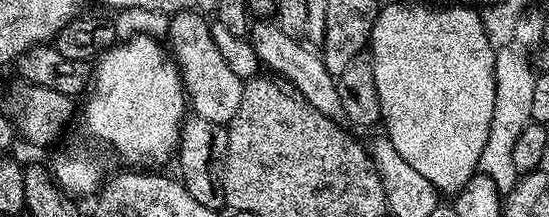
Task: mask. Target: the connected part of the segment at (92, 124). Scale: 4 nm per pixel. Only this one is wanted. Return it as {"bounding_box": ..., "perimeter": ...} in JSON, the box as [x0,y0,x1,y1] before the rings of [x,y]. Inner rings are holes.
{"bounding_box":[85,34,187,164],"perimeter":[[[145,34],[118,41],[96,59],[91,74],[85,126],[99,141],[113,146],[114,152],[122,154],[129,164],[172,159],[181,140],[181,124],[187,117],[181,72],[172,53],[159,43],[156,37]]]}

